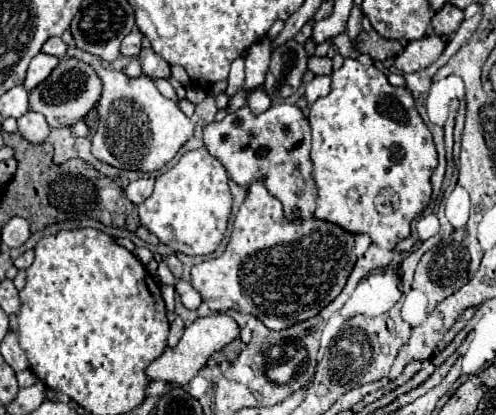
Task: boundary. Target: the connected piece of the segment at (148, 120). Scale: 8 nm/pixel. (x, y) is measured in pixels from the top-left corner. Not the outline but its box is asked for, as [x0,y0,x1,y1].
[66,46,194,172]

